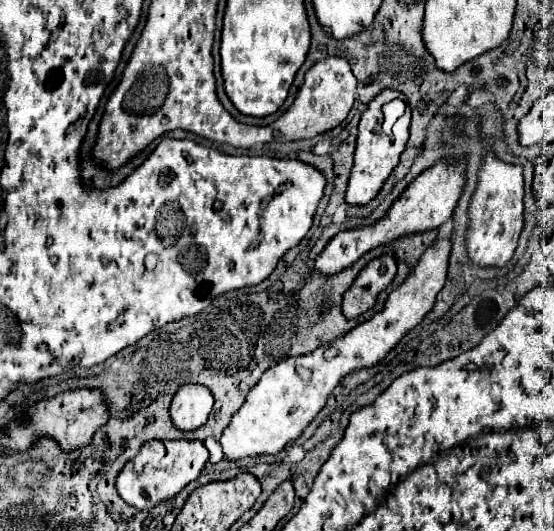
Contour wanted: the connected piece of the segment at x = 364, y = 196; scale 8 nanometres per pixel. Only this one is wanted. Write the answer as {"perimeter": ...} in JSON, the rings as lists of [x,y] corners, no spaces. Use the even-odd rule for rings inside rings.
{"perimeter":[[[384,89],[380,91],[380,95],[376,95],[366,111],[362,113],[360,125],[358,125],[358,141],[356,141],[356,153],[354,153],[354,167],[350,173],[350,181],[348,181],[348,191],[346,191],[346,203],[348,205],[364,205],[370,199],[376,197],[376,193],[380,191],[382,183],[386,181],[386,177],[394,171],[394,167],[398,165],[400,153],[404,151],[404,145],[408,141],[408,125],[410,125],[410,109],[406,109],[406,113],[400,117],[400,125],[394,125],[394,135],[386,135],[382,131],[382,115],[380,115],[380,107],[396,97],[400,97],[400,91],[394,89]]]}

